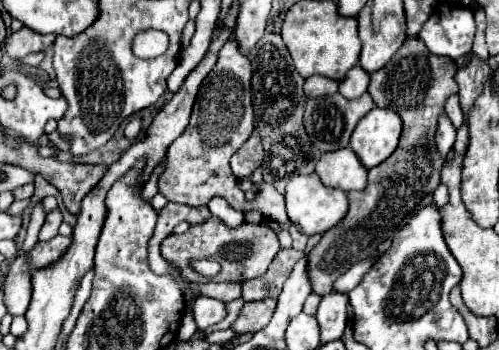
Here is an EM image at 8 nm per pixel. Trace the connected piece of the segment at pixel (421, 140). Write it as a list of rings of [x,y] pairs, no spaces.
[[[418,37],[404,41],[404,45],[394,53],[394,57],[380,71],[370,75],[368,93],[380,107],[390,107],[402,121],[402,137],[398,149],[388,157],[388,161],[368,169],[368,187],[364,191],[350,191],[350,209],[340,225],[332,227],[322,235],[318,245],[308,253],[308,277],[312,291],[318,295],[328,295],[334,281],[344,275],[354,263],[374,255],[376,247],[392,239],[400,223],[414,213],[422,197],[430,195],[440,185],[440,169],[444,159],[436,149],[436,125],[438,115],[444,113],[444,103],[456,89],[456,63],[448,57],[438,57],[428,51],[424,41]]]

